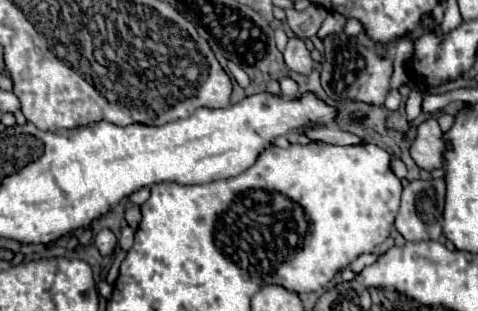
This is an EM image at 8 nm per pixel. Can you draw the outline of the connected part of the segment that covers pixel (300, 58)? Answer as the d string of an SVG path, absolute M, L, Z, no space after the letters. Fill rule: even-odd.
M299 37L289 39L287 49L285 49L283 55L285 55L285 63L287 63L287 67L291 71L301 73L301 75L309 75L311 73L313 59L311 59L311 55L309 55L303 39L299 39Z

